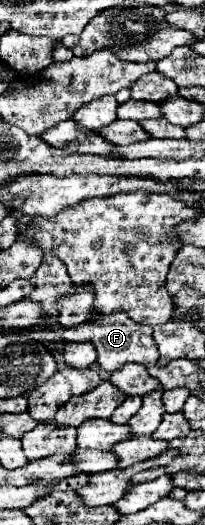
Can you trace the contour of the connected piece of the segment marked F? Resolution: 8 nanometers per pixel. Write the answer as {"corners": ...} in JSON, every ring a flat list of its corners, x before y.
{"corners":[[109,314,109,316,99,316,95,322,91,324,79,324,73,328,65,328,61,330,61,342,69,344,69,342,91,342,97,350,97,362,101,366,101,370,105,372,115,372,117,368,123,368,129,362,137,362,137,364,155,364,157,362,157,344,153,340,153,328,151,326,143,326,133,322,129,316,125,314]]}

